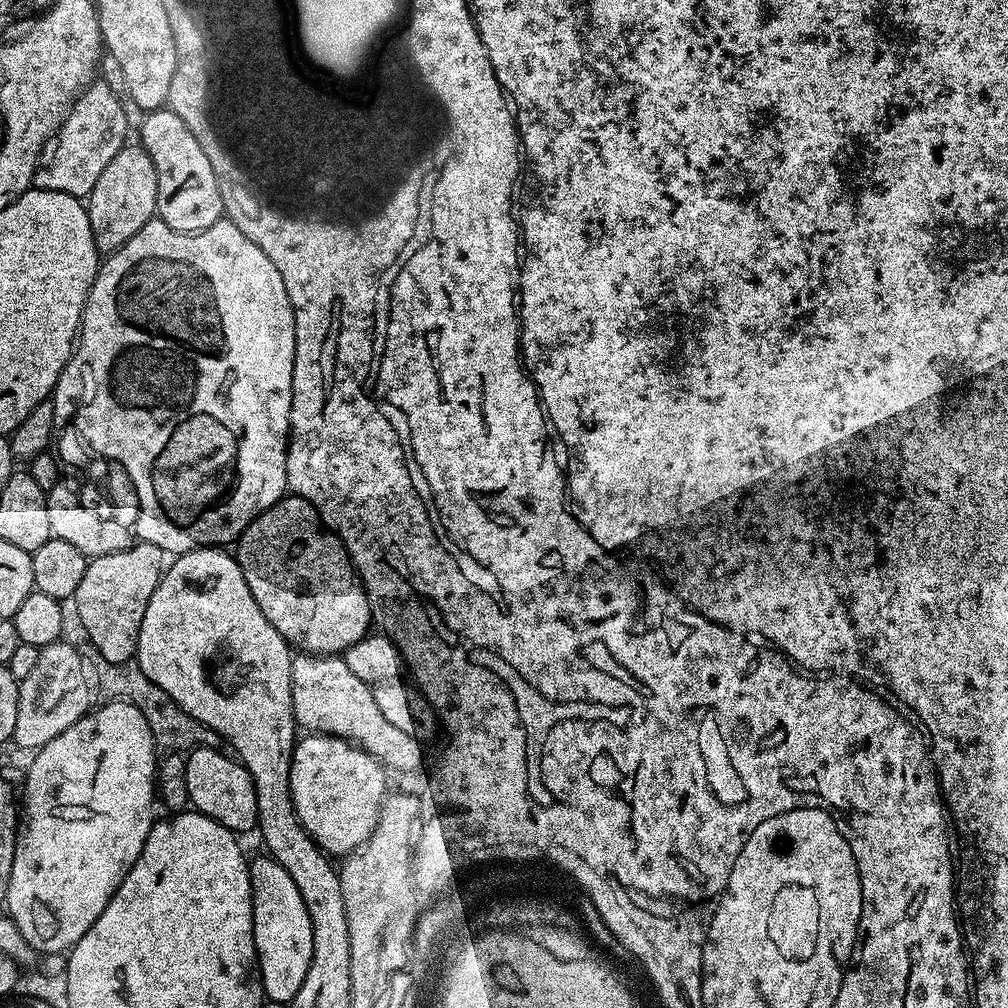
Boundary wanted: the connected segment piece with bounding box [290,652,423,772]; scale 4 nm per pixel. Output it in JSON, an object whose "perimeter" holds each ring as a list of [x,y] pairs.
{"perimeter":[[[295,653],[291,670],[291,706],[296,723],[307,731],[342,737],[366,749],[389,771],[416,772],[422,766],[421,741],[396,729],[379,710],[371,685],[357,678],[341,655]]]}

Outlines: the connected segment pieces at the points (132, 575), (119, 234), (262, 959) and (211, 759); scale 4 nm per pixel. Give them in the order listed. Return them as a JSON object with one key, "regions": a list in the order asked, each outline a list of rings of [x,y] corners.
{"regions":[[[[134,542],[114,554],[89,559],[86,574],[78,582],[74,597],[76,616],[84,627],[86,640],[106,662],[126,663],[133,659],[138,646],[138,630],[150,602],[150,594],[158,586],[166,567],[166,553],[153,544]]],[[[128,142],[114,158],[110,158],[106,170],[92,184],[92,191],[86,197],[86,207],[90,218],[90,230],[96,248],[102,254],[118,251],[146,222],[156,216],[158,202],[158,174],[154,174],[154,162],[150,162],[150,154],[141,148],[139,143]]],[[[260,854],[251,861],[252,873],[252,933],[256,943],[256,963],[260,965],[260,981],[265,997],[274,1002],[291,1005],[294,994],[310,970],[314,954],[314,930],[306,902],[294,886],[294,878],[278,861],[267,854]]],[[[198,747],[187,753],[184,765],[189,805],[234,833],[257,827],[256,787],[252,776],[239,759],[233,758],[227,751],[220,751],[219,747]]]]}

